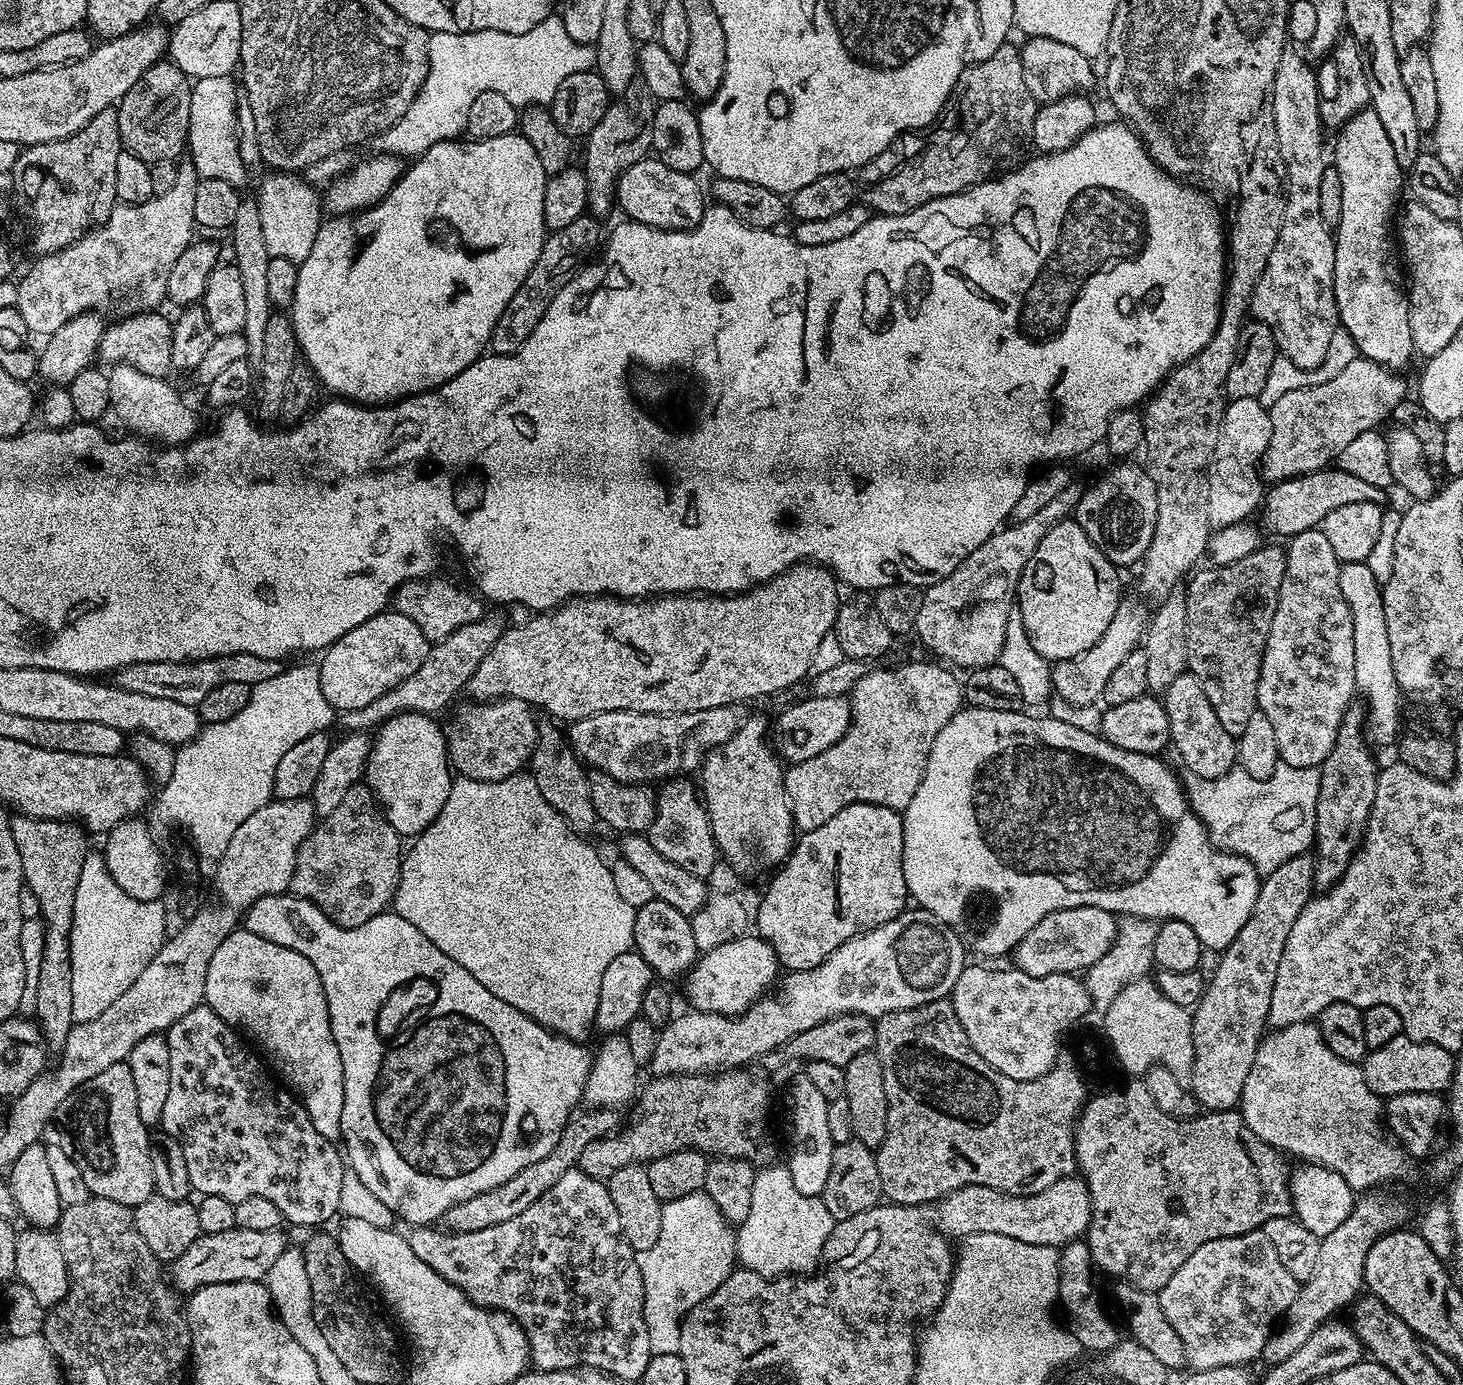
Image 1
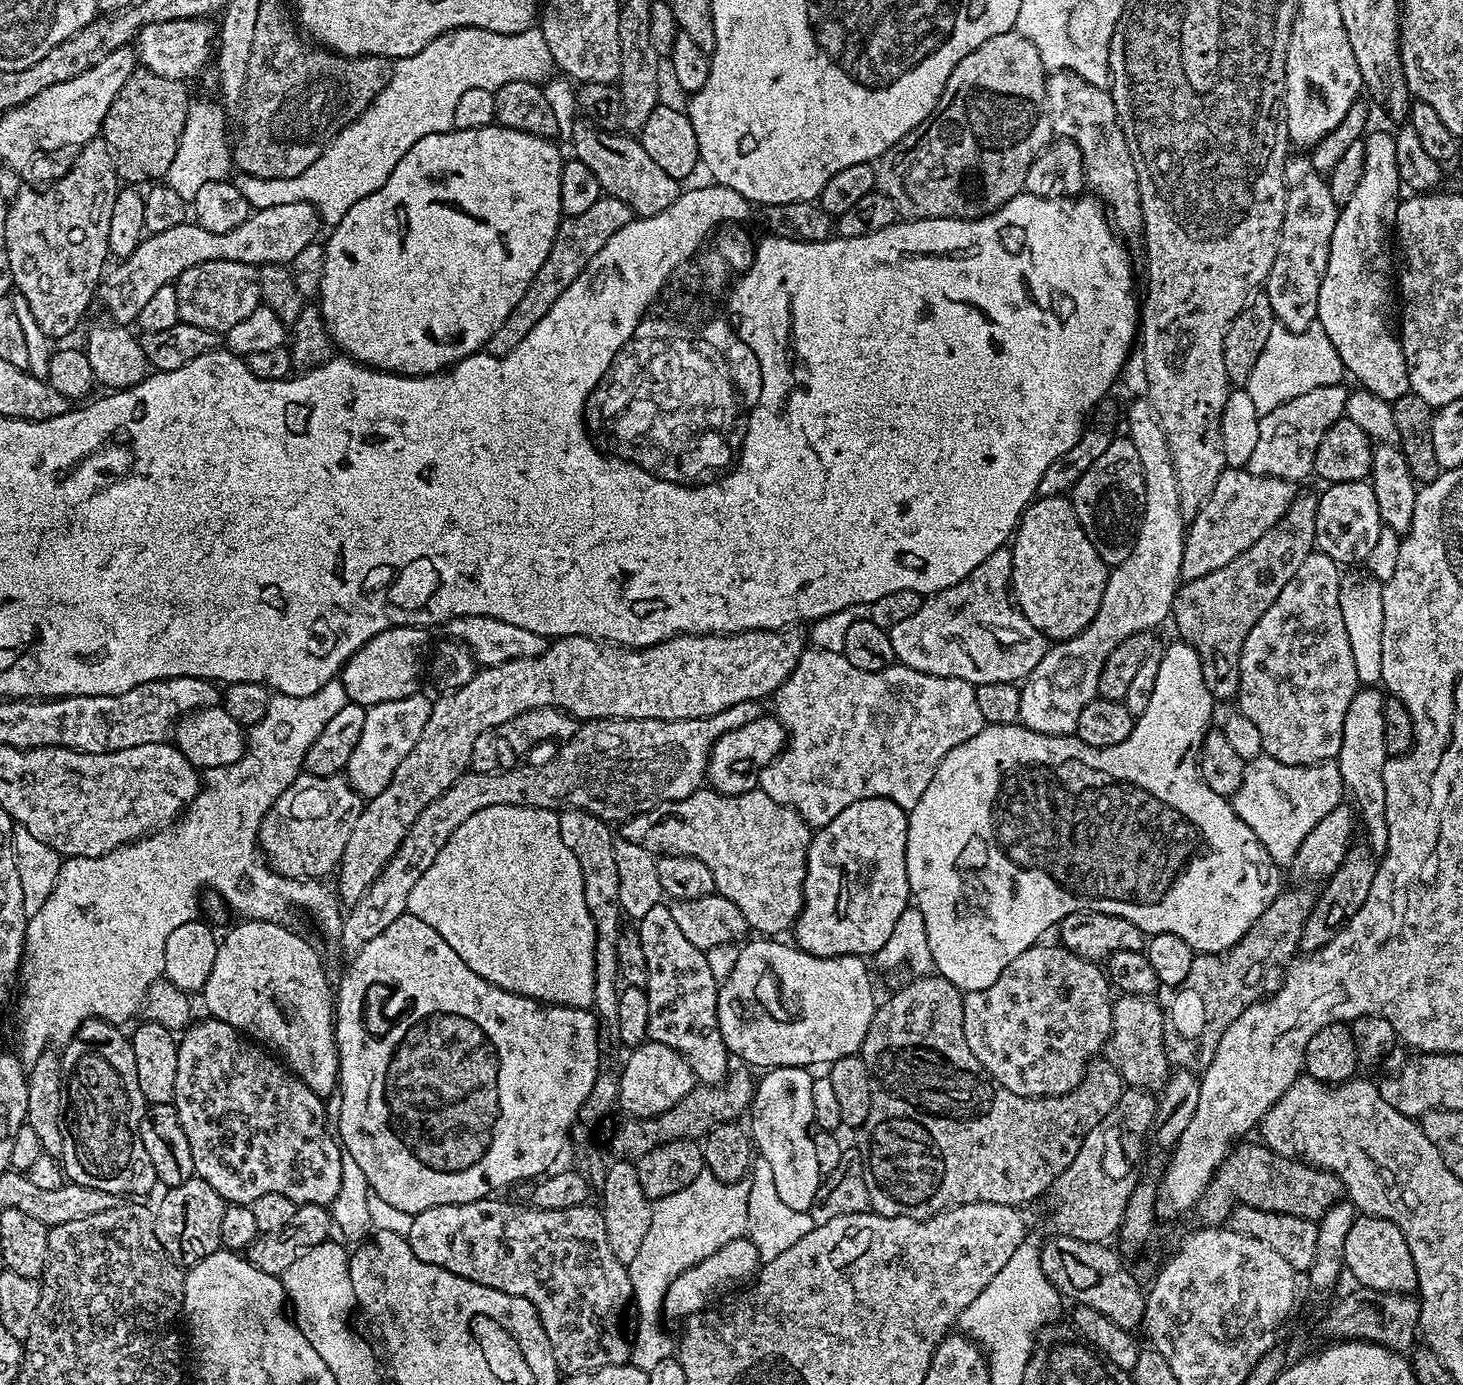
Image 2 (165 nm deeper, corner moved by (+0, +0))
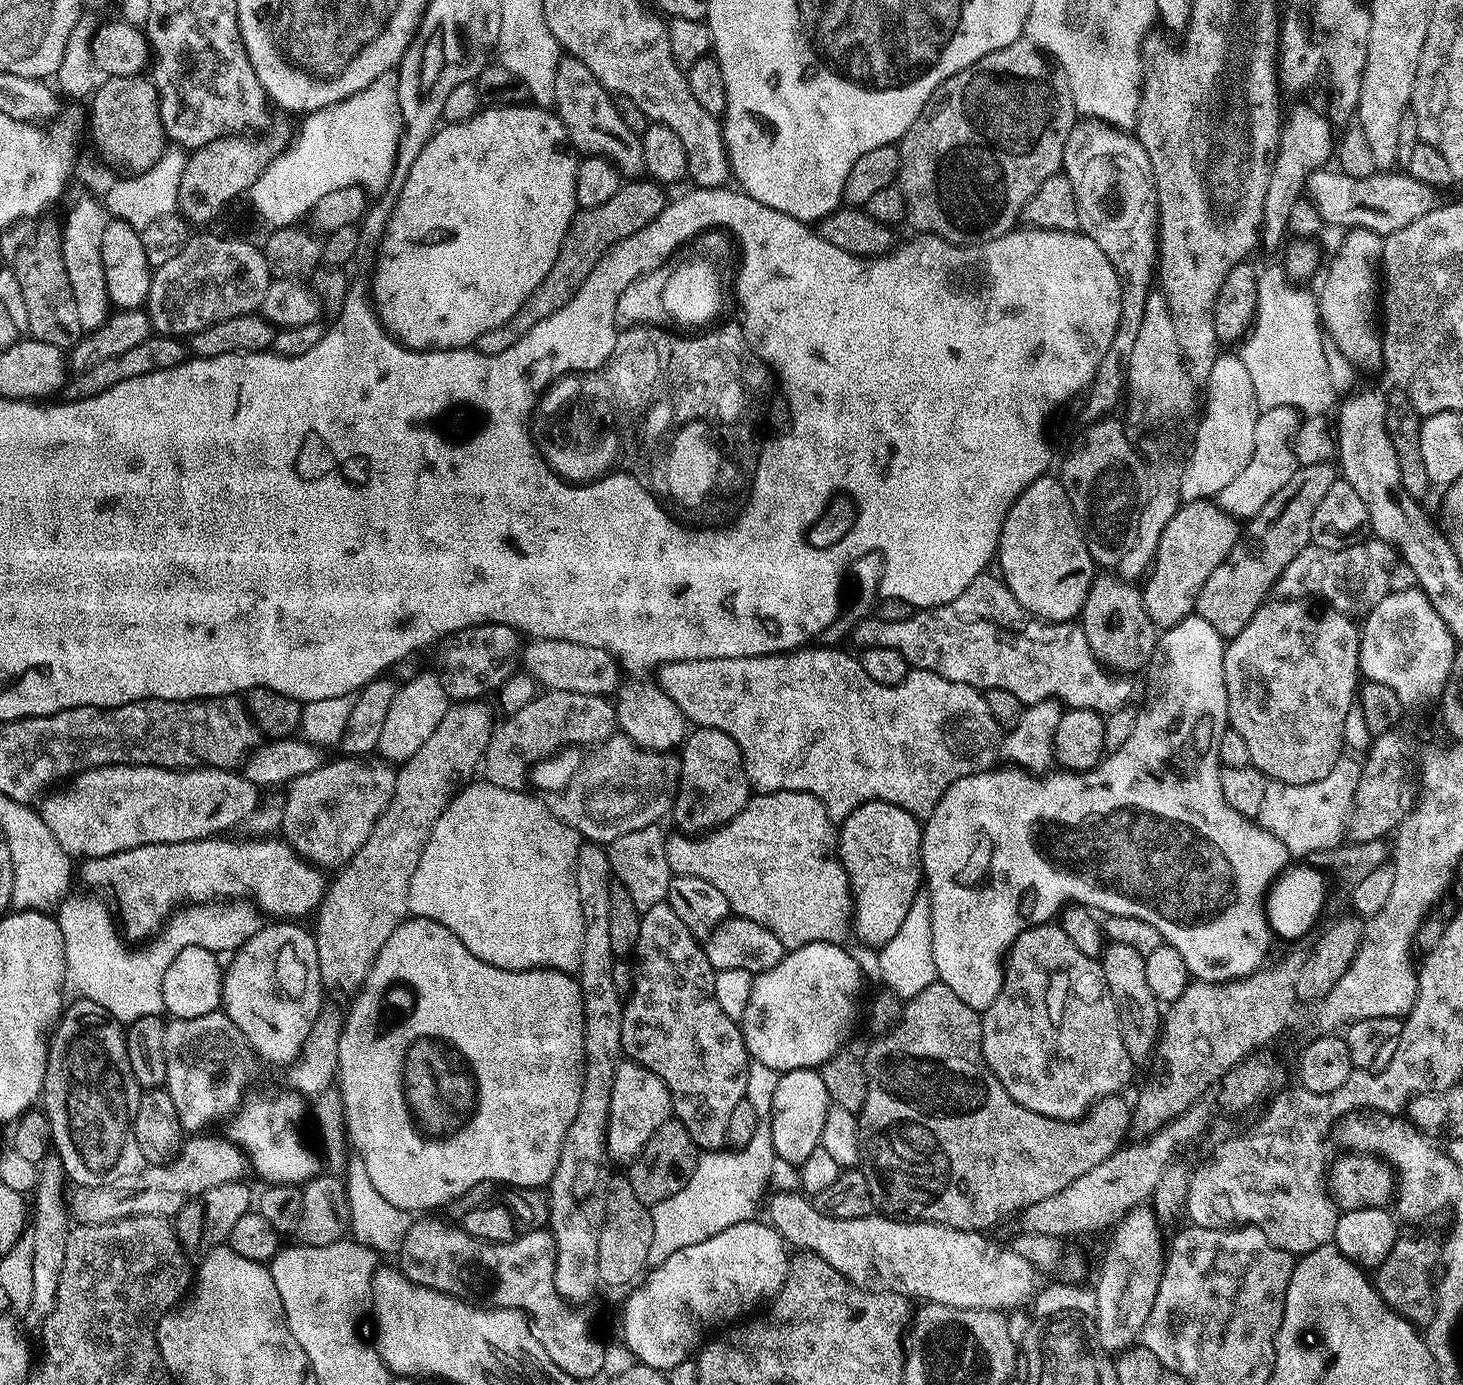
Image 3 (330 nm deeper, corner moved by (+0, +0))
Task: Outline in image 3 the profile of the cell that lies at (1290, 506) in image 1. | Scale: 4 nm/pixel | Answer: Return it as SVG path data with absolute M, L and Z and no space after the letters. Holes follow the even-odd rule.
M1195 500L1177 507L1176 516L1170 518L1166 530L1162 530L1156 559L1142 584L1144 605L1157 629L1173 628L1195 613L1198 594L1202 586L1206 586L1206 578L1210 578L1226 554L1230 554L1241 531L1237 517L1228 515L1212 500Z

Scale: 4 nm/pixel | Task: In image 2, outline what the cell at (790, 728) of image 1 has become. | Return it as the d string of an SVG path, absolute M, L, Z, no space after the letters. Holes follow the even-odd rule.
M762 714L754 718L754 722L746 722L746 726L738 726L738 730L722 734L714 742L708 759L707 783L727 796L753 791L760 783L760 771L770 766L773 758L787 744L789 735L784 723L772 714Z

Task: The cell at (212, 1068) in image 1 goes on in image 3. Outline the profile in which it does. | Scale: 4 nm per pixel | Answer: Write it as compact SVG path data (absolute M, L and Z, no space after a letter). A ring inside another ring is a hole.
M283 1090L277 1096L249 1095L232 1119L227 1121L226 1138L237 1144L248 1158L251 1171L257 1172L269 1184L303 1186L322 1172L321 1157L315 1156L300 1137L300 1123L304 1120L305 1097L299 1092Z

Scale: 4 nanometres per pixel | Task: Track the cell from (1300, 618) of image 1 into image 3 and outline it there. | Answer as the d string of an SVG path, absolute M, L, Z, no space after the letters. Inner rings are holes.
M1271 599L1261 604L1259 610L1246 622L1246 626L1237 636L1227 641L1224 650L1224 681L1226 682L1226 698L1228 699L1228 722L1230 727L1246 741L1250 749L1252 767L1268 777L1269 780L1286 782L1287 784L1305 784L1306 782L1318 782L1334 770L1334 762L1338 762L1345 751L1343 727L1346 723L1346 714L1358 696L1358 681L1360 675L1360 630L1354 623L1353 617L1344 616L1327 606L1311 608L1307 599L1281 600Z

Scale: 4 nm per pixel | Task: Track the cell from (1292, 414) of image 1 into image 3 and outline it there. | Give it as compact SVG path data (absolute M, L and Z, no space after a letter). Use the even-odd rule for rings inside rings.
M1274 406L1261 411L1258 426L1254 426L1254 454L1250 454L1250 462L1246 462L1246 470L1226 486L1218 497L1221 508L1230 516L1237 518L1251 518L1290 482L1290 478L1297 470L1296 455L1292 449L1292 439L1298 430L1301 413L1290 406Z

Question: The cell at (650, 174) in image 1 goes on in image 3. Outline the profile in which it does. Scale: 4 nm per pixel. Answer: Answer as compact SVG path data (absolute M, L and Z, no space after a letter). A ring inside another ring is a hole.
M561 55L558 74L554 76L554 111L564 123L568 143L577 153L589 156L605 156L628 178L636 178L644 172L644 151L641 133L630 130L616 109L613 93L590 74L590 69L577 56Z

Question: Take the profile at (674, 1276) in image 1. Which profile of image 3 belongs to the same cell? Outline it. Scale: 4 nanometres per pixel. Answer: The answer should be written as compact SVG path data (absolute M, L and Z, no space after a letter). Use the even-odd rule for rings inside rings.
M764 1112L758 1130L754 1130L754 1138L750 1138L746 1147L725 1151L719 1158L708 1158L708 1161L697 1159L690 1182L686 1182L678 1194L651 1209L654 1242L650 1242L649 1265L666 1262L674 1250L714 1238L714 1234L726 1230L726 1226L753 1219L757 1215L756 1202L764 1187L769 1187L777 1158L772 1141L772 1123L768 1121L768 1112Z

